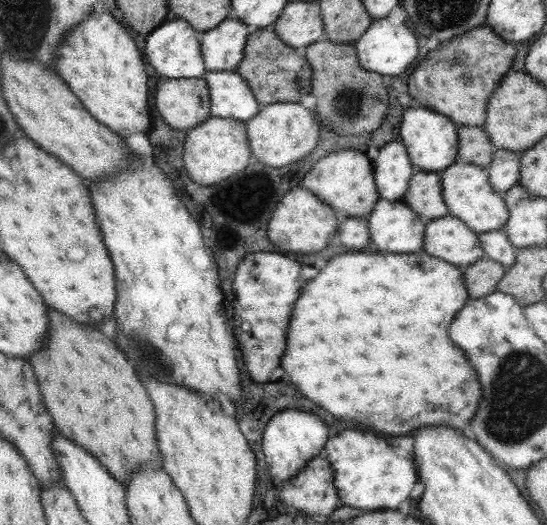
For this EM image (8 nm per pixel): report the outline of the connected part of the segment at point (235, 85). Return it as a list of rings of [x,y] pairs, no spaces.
[[[234,71],[205,72],[209,116],[234,119],[243,123],[260,109],[246,81]]]

